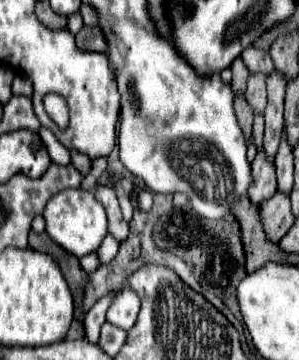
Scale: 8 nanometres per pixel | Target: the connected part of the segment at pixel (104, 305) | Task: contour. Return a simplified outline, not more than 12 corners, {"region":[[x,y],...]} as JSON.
{"region":[[108,292],[86,312],[84,330],[90,342],[100,336],[100,326],[106,322],[110,308],[118,292]]}

